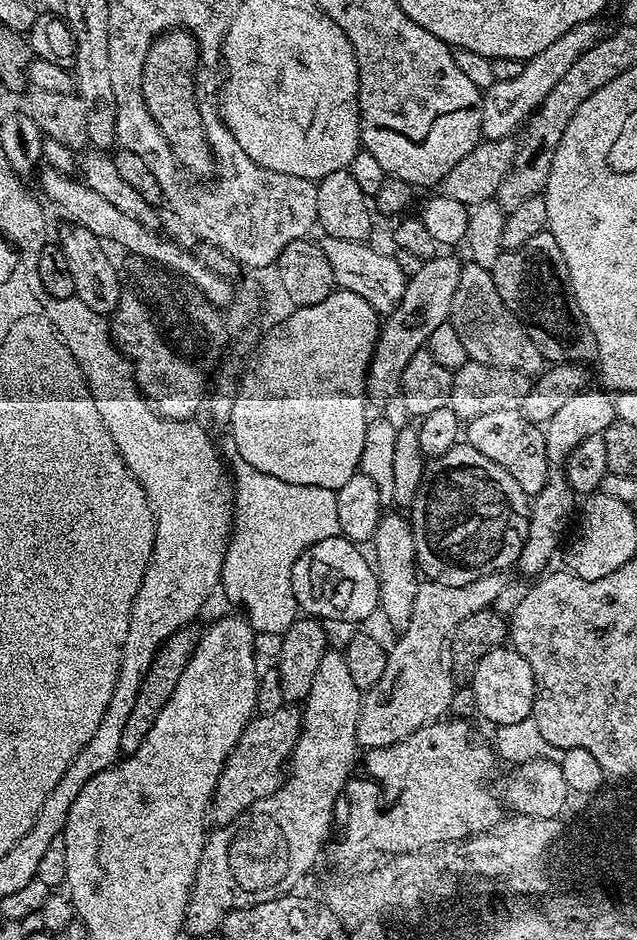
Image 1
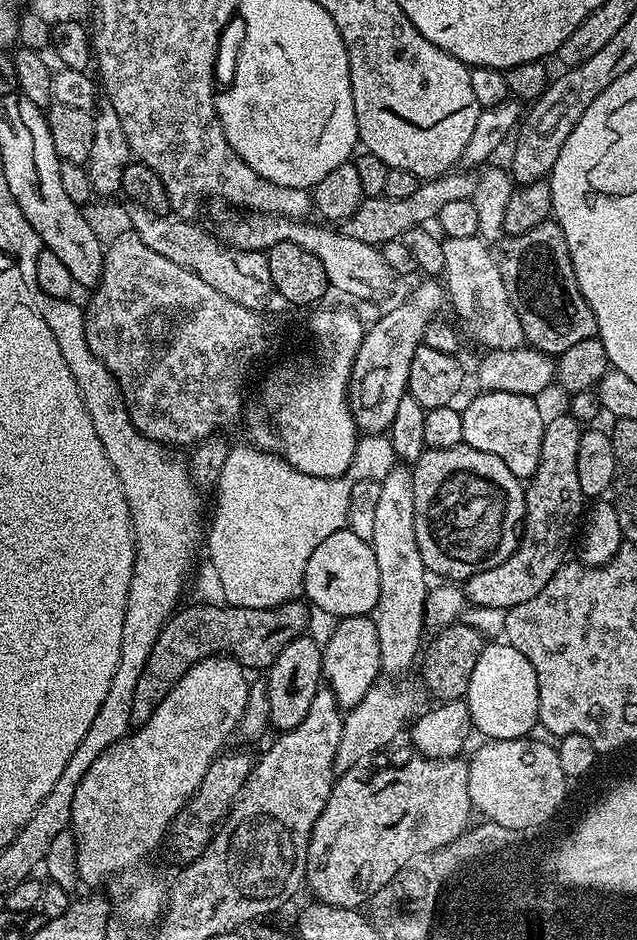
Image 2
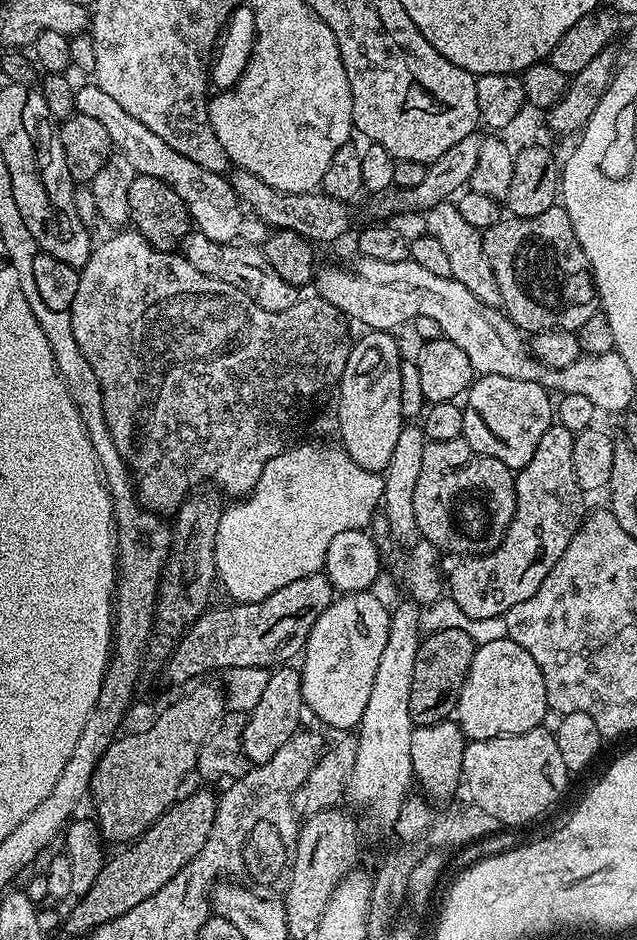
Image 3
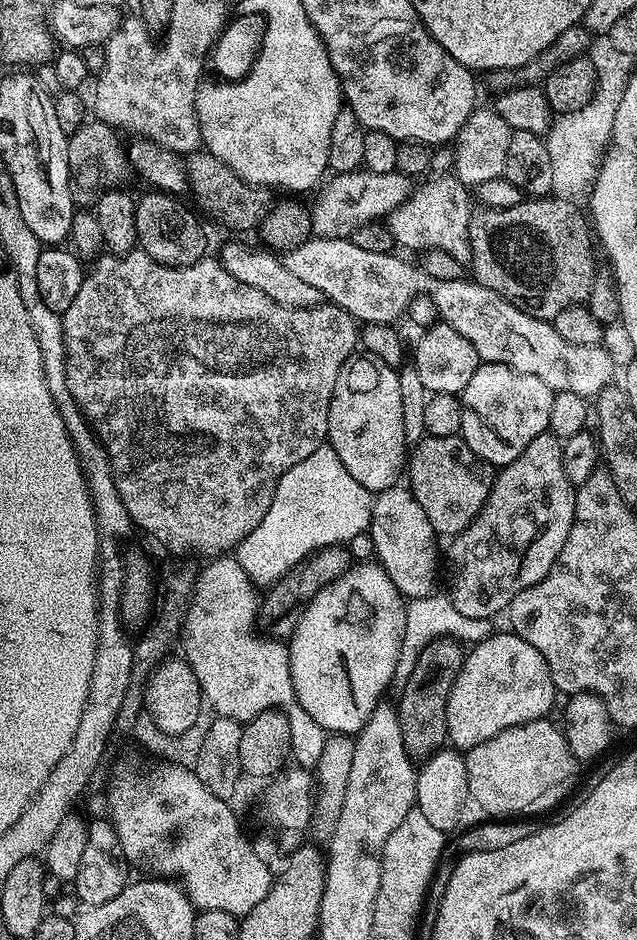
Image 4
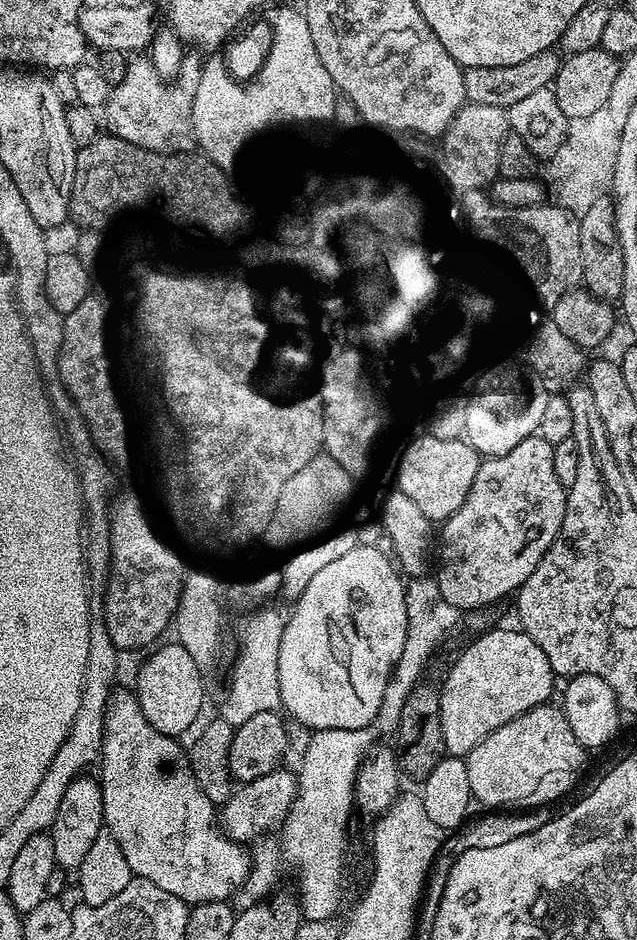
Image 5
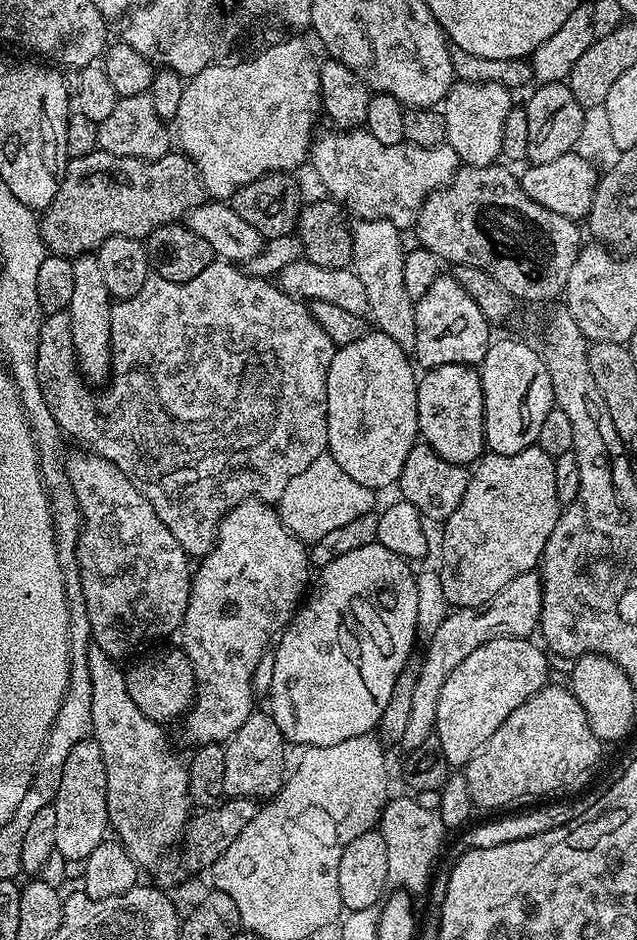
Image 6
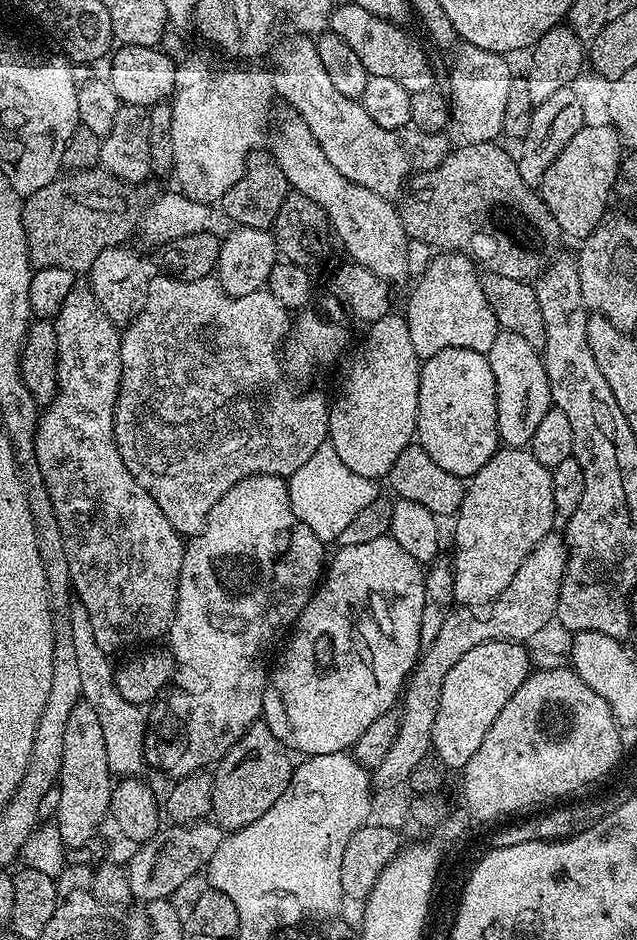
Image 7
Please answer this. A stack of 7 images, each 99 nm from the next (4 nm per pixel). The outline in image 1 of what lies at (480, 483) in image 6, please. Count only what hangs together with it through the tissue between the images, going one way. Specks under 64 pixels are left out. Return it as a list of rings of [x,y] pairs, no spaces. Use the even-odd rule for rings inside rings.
[[[583,390],[574,395],[574,398],[564,403],[559,411],[555,411],[554,416],[549,418],[542,428],[544,453],[548,459],[548,477],[546,486],[542,486],[542,490],[538,490],[538,494],[531,497],[528,513],[528,537],[522,546],[518,561],[518,568],[521,568],[526,575],[532,576],[531,578],[539,577],[545,571],[543,568],[551,562],[552,555],[555,554],[556,547],[559,546],[560,539],[564,536],[564,527],[567,526],[568,519],[571,516],[573,519],[572,507],[576,508],[578,504],[577,497],[565,476],[565,464],[568,456],[584,439],[590,438],[591,435],[604,433],[616,420],[615,399],[607,391],[604,391],[605,393],[590,391]]]

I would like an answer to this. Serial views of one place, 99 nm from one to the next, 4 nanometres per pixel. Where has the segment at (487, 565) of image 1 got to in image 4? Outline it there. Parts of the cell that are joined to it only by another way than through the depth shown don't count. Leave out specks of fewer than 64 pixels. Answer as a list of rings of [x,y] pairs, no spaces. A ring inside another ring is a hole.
[[[459,434],[446,438],[425,435],[411,451],[406,466],[407,478],[412,494],[422,506],[430,525],[441,537],[451,538],[468,529],[483,510],[492,492],[494,468],[480,460]]]

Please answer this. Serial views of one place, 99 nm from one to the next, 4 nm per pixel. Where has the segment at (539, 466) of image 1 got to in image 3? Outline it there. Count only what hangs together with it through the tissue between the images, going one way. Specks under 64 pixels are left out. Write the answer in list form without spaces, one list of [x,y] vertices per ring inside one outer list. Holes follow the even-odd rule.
[[[477,375],[472,381],[472,387],[466,393],[467,411],[464,414],[463,439],[481,456],[498,458],[507,468],[519,470],[534,458],[534,450],[538,450],[538,442],[542,434],[554,422],[554,400],[548,396],[549,389],[545,388],[539,380],[519,380],[518,378],[506,378],[505,376]]]

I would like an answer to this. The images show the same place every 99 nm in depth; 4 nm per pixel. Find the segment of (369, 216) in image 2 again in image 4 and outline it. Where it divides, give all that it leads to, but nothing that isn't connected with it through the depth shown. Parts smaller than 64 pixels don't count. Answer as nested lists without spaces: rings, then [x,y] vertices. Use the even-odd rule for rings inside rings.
[[[206,150],[187,153],[186,167],[190,173],[190,190],[208,207],[209,212],[218,220],[222,220],[226,227],[236,232],[248,232],[259,229],[260,223],[270,214],[274,205],[273,189],[262,188],[259,184],[247,184],[226,162],[214,158]]]

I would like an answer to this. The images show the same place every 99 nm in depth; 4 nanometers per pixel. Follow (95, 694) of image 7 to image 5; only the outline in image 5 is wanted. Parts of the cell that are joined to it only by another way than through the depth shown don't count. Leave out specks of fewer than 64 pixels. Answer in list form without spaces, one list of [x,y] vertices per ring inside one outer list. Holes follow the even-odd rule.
[[[121,686],[113,687],[112,693],[108,695],[108,705],[104,711],[104,737],[102,738],[102,746],[100,747],[100,759],[98,761],[98,769],[100,768],[100,776],[98,775],[98,783],[102,790],[102,802],[104,803],[104,828],[117,840],[118,845],[122,848],[123,857],[129,863],[129,870],[132,871],[133,877],[145,880],[146,882],[154,882],[154,886],[158,886],[162,890],[166,890],[166,894],[174,894],[174,898],[184,901],[189,906],[205,904],[206,902],[214,902],[215,900],[233,899],[232,895],[239,893],[245,882],[248,881],[250,871],[250,856],[247,856],[245,845],[237,844],[235,840],[229,838],[218,823],[218,808],[210,802],[210,798],[206,798],[206,794],[202,794],[202,786],[198,786],[198,782],[192,773],[192,761],[189,753],[186,751],[179,739],[159,733],[146,720],[145,715],[139,708],[139,702],[136,699],[135,691],[128,692]]]

